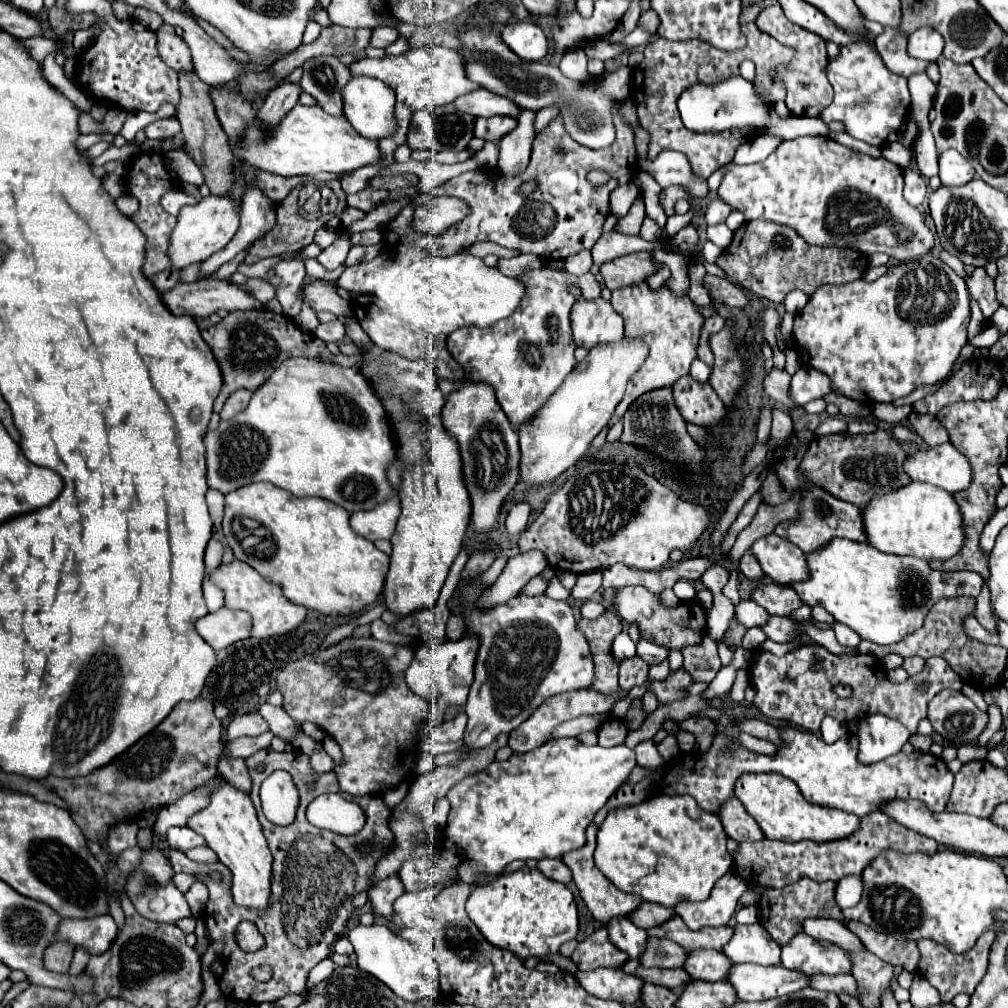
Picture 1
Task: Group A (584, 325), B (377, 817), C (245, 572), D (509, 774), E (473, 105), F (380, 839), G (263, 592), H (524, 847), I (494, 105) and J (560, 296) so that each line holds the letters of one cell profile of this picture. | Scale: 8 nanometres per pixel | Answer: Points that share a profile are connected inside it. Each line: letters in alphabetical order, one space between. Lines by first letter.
A
B F
C G
D H
E I
J

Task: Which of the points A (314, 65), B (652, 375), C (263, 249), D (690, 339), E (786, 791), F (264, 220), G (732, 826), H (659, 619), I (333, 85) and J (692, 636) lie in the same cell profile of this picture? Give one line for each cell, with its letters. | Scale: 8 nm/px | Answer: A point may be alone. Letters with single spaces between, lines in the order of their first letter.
A I
B D
C
E
F
G
H J

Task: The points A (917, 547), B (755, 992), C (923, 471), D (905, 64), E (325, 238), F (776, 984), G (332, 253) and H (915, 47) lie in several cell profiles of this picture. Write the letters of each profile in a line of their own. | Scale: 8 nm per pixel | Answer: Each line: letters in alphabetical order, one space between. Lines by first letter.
A
B F
C
D
E
G
H

